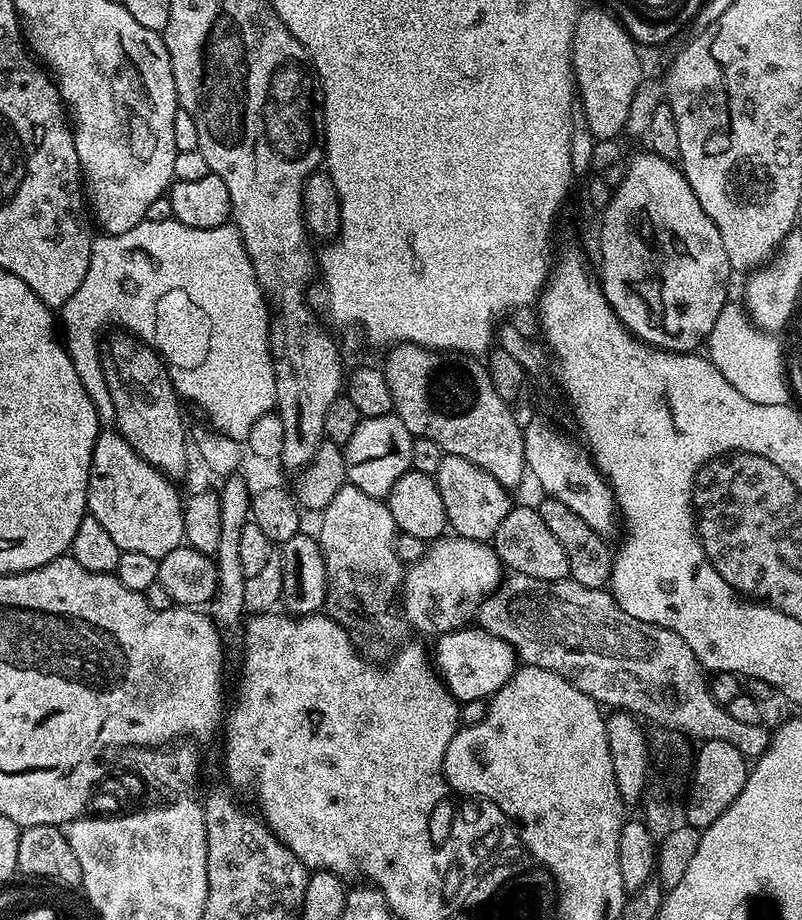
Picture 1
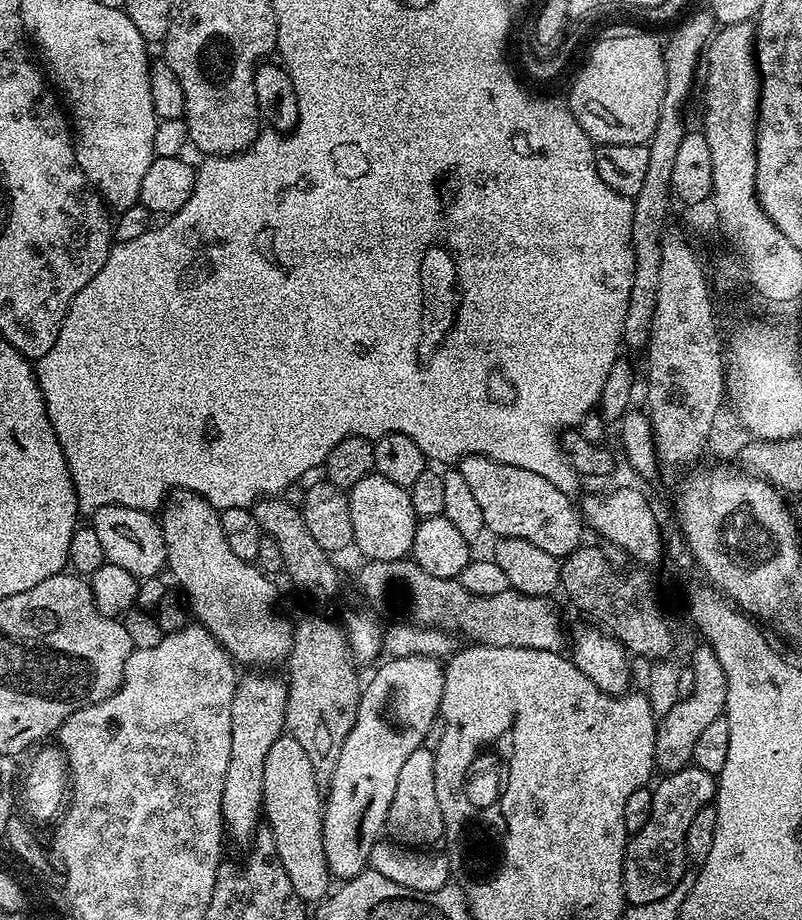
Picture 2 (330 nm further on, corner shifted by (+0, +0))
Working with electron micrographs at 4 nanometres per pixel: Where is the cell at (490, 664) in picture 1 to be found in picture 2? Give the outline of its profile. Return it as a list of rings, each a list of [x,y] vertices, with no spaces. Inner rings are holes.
[[[407,656],[406,658],[385,659],[380,666],[381,668],[369,680],[366,680],[366,683],[363,685],[360,701],[358,702],[356,721],[346,738],[346,742],[342,746],[342,754],[339,755],[338,766],[332,775],[330,785],[328,786],[330,787],[329,790],[327,787],[326,799],[324,800],[324,849],[326,850],[326,862],[328,863],[329,872],[340,882],[353,880],[359,872],[365,871],[369,867],[370,850],[376,845],[377,840],[381,839],[382,833],[385,831],[388,823],[390,802],[394,802],[394,789],[398,787],[398,773],[401,772],[406,758],[410,758],[410,754],[414,754],[414,750],[421,748],[426,738],[426,730],[434,727],[440,715],[445,670],[445,665],[440,660],[435,660],[429,656]]]

